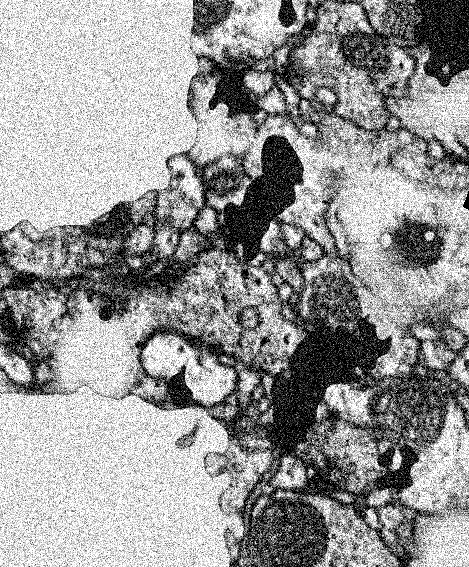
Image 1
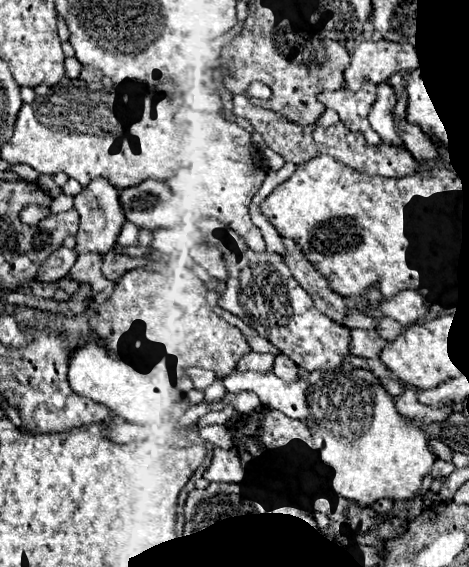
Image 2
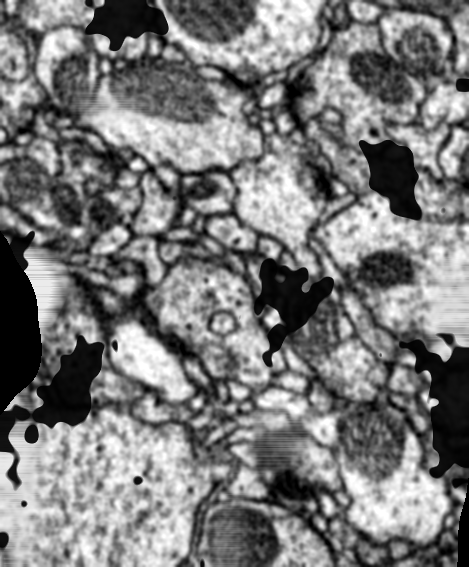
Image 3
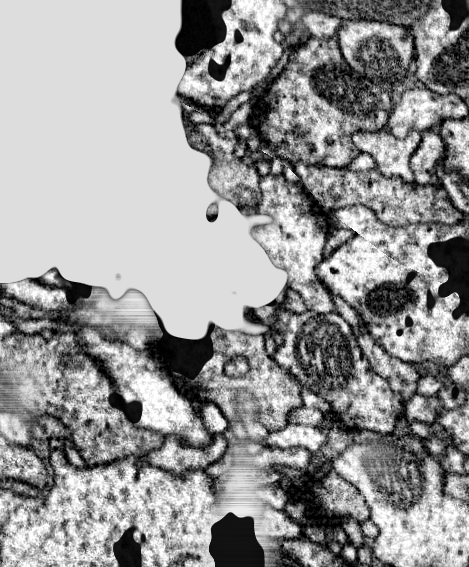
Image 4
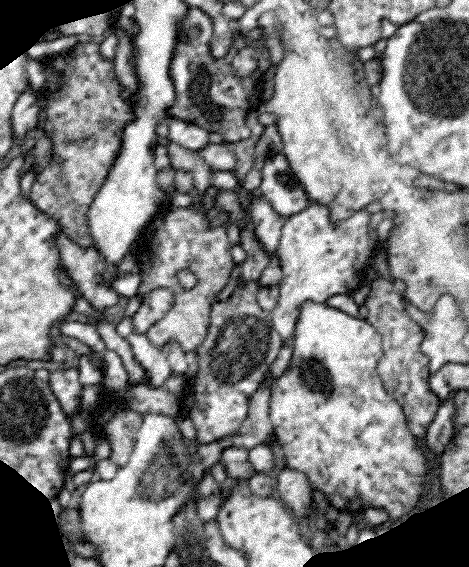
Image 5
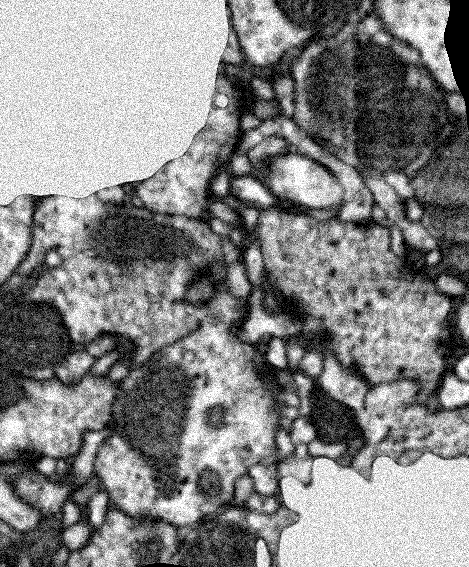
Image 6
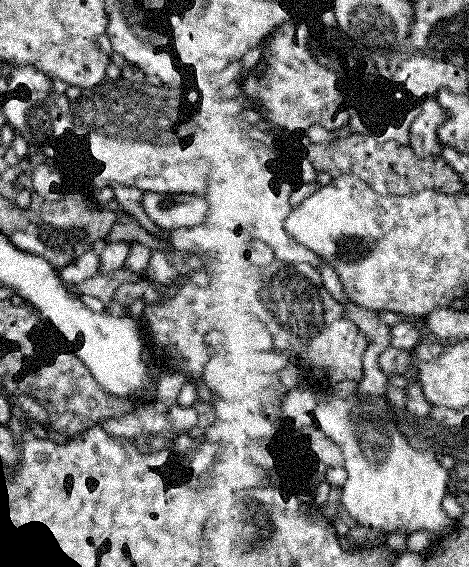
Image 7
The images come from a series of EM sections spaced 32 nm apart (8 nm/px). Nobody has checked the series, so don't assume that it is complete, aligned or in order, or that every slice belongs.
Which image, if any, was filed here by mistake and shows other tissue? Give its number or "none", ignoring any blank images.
6

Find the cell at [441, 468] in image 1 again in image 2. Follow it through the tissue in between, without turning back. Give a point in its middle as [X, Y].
[377, 453]

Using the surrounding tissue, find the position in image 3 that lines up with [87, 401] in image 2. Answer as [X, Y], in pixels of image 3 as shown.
[125, 378]

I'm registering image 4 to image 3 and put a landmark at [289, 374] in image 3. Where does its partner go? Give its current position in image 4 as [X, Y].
[306, 411]

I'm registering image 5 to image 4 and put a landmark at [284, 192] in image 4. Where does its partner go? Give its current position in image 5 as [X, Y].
[363, 235]

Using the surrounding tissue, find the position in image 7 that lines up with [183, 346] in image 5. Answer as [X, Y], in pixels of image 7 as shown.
[263, 351]

